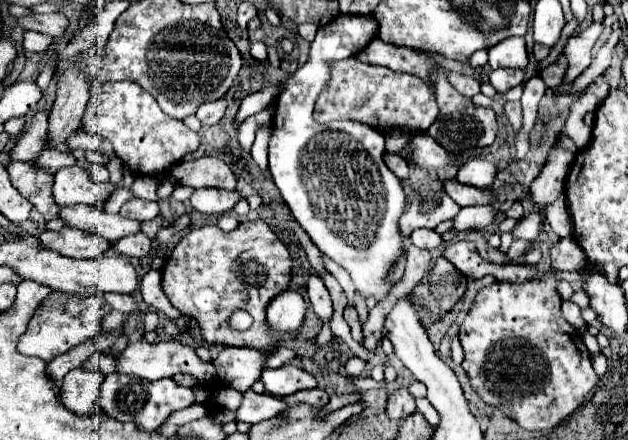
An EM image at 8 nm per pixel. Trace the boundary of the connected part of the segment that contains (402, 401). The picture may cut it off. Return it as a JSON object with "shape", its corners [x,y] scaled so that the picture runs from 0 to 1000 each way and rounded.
{"shape":[[[631,884],[615,911],[615,943],[621,952],[640,952],[662,934],[662,916],[650,884]]]}

